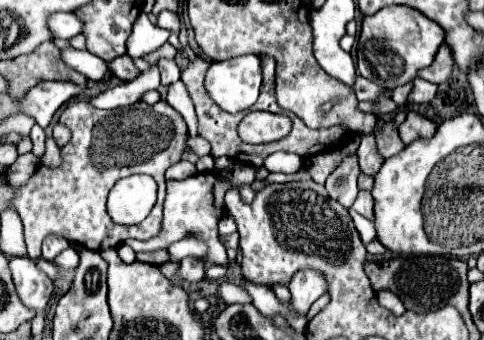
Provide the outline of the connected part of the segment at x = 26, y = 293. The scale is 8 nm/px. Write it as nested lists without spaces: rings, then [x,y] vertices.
[[[22,256],[22,258],[10,258],[10,270],[16,284],[16,294],[20,296],[22,304],[32,310],[44,310],[50,296],[52,296],[52,280],[38,270],[36,260]]]

